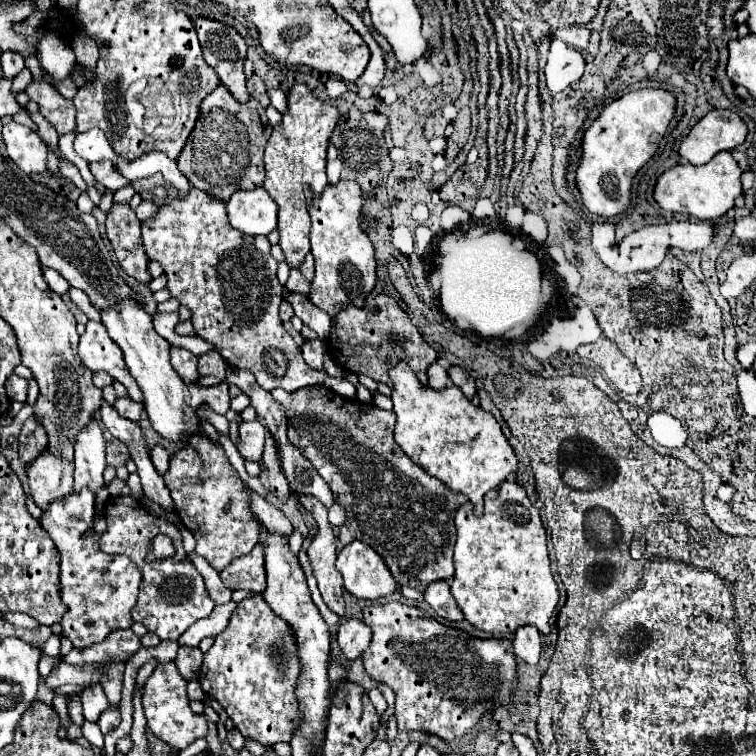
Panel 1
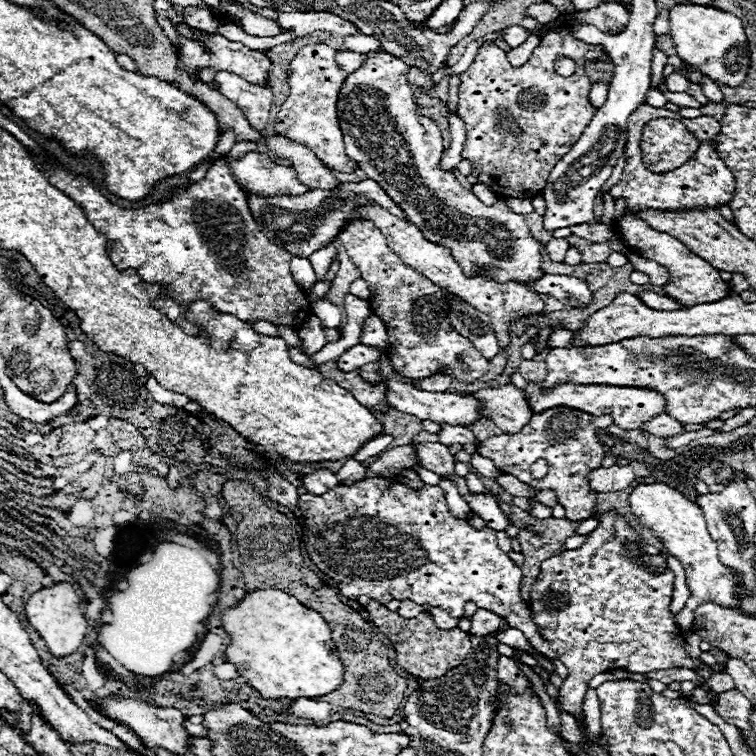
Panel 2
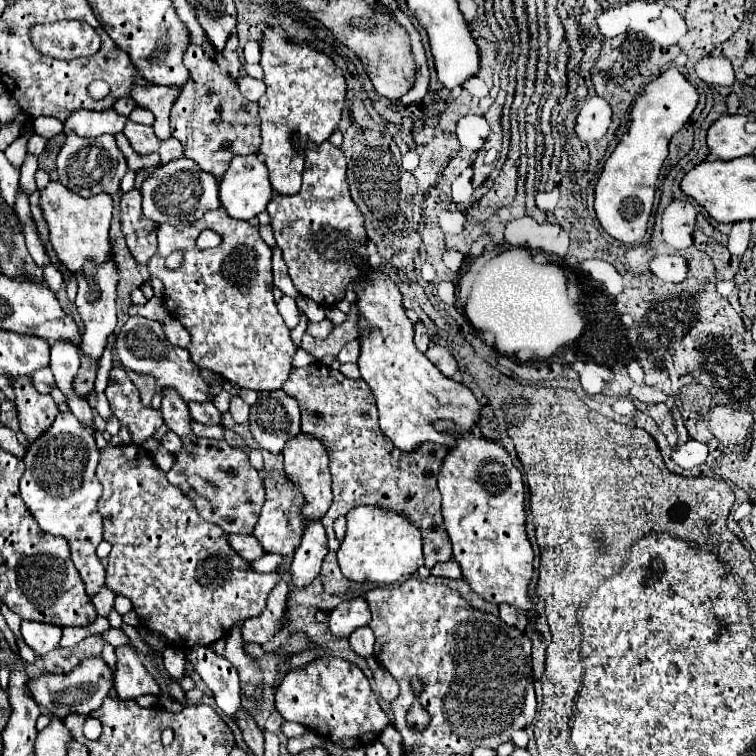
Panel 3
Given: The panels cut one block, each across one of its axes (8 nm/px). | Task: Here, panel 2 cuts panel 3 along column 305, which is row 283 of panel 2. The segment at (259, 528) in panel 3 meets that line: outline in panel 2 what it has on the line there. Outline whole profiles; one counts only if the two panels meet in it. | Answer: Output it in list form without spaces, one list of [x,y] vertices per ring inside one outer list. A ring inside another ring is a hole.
[[[366,52],[366,62],[348,74],[338,94],[338,122],[344,132],[346,152],[352,156],[368,178],[382,182],[380,188],[388,192],[388,196],[400,204],[408,222],[420,226],[420,232],[426,240],[434,240],[440,246],[452,248],[452,258],[460,264],[466,276],[476,276],[480,270],[484,278],[504,282],[520,282],[530,284],[544,276],[542,272],[542,256],[540,244],[532,238],[526,220],[522,214],[514,214],[504,202],[494,206],[486,206],[480,202],[470,190],[466,190],[452,172],[440,170],[440,160],[444,154],[444,144],[438,126],[424,118],[418,112],[417,104],[408,82],[406,82],[408,66],[386,52]]]

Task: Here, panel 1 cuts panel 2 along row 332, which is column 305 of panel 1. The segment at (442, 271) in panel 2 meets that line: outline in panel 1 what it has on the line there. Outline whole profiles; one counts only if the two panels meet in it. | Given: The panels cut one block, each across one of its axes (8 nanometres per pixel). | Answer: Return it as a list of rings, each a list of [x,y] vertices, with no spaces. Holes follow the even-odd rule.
[[[300,496],[300,504],[312,512],[312,516],[318,522],[318,536],[308,546],[308,558],[314,568],[314,576],[318,580],[318,588],[322,592],[322,598],[326,606],[338,614],[340,618],[346,616],[346,604],[342,598],[344,584],[340,572],[334,568],[336,562],[336,536],[332,532],[332,526],[326,518],[326,506],[320,500],[314,500],[314,496]]]

